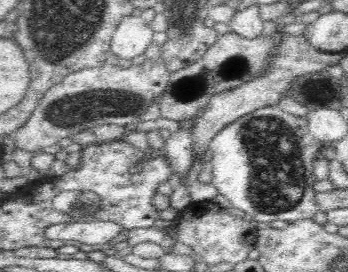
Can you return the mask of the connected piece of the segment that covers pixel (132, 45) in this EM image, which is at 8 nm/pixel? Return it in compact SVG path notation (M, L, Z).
M140 17L125 19L114 32L110 49L120 61L137 63L144 58L152 40L152 28Z

